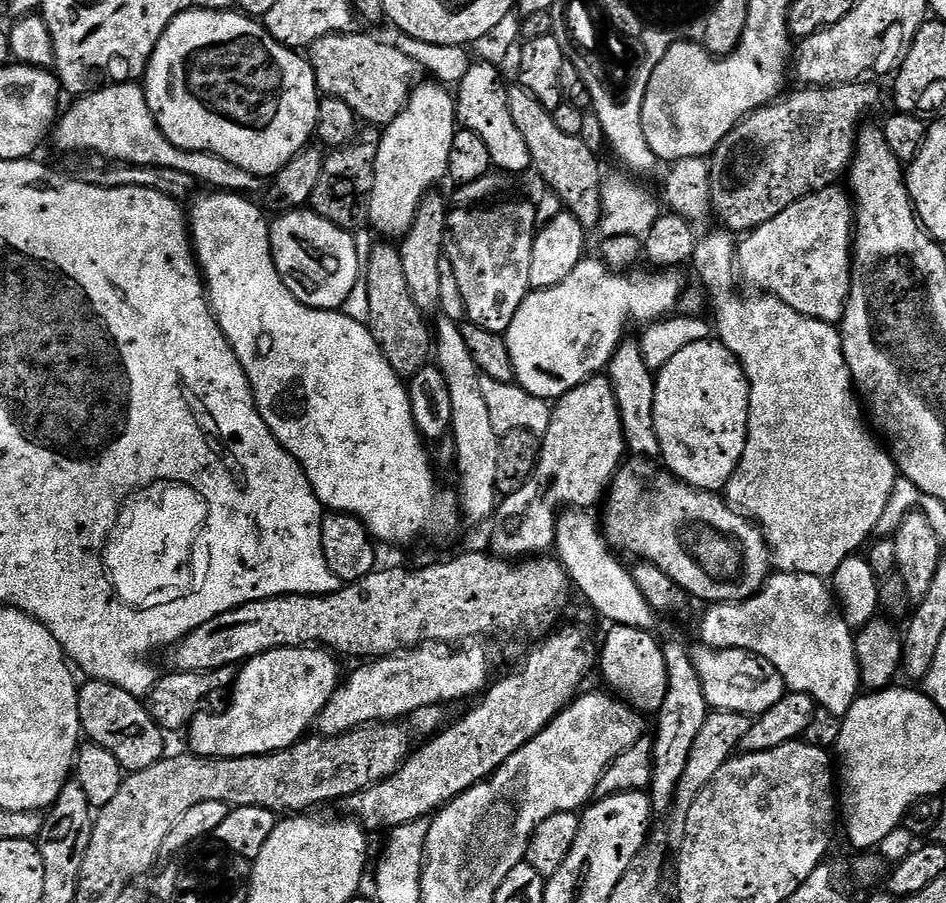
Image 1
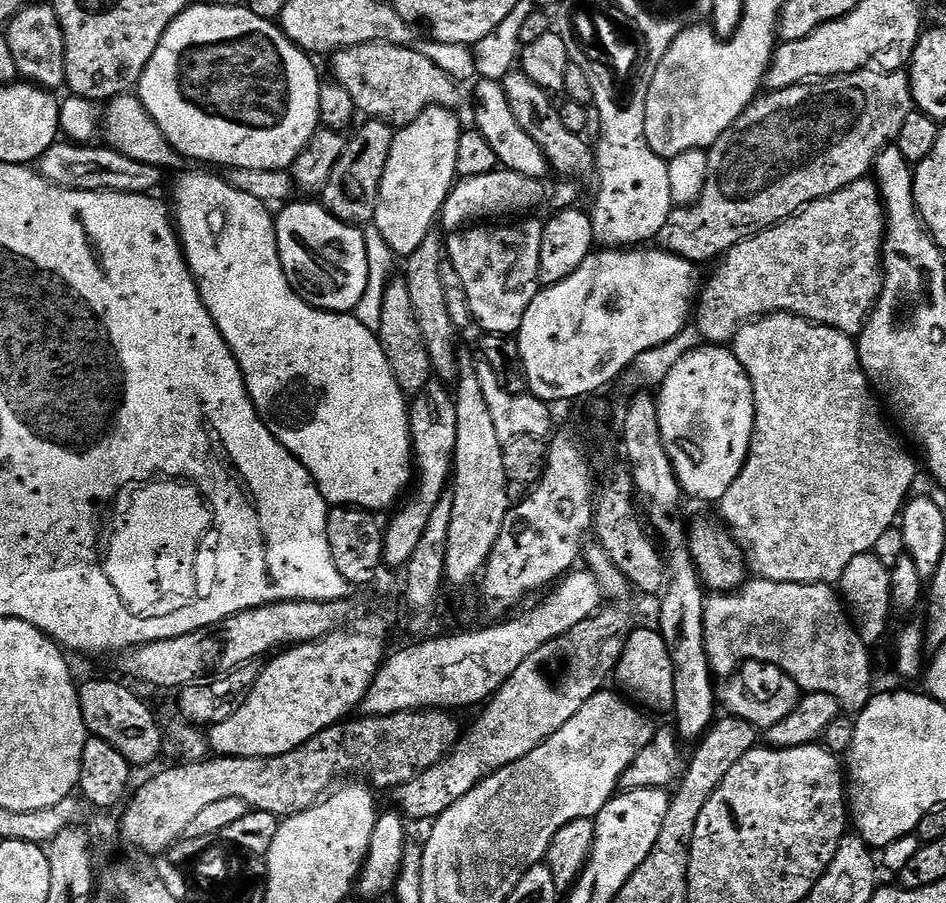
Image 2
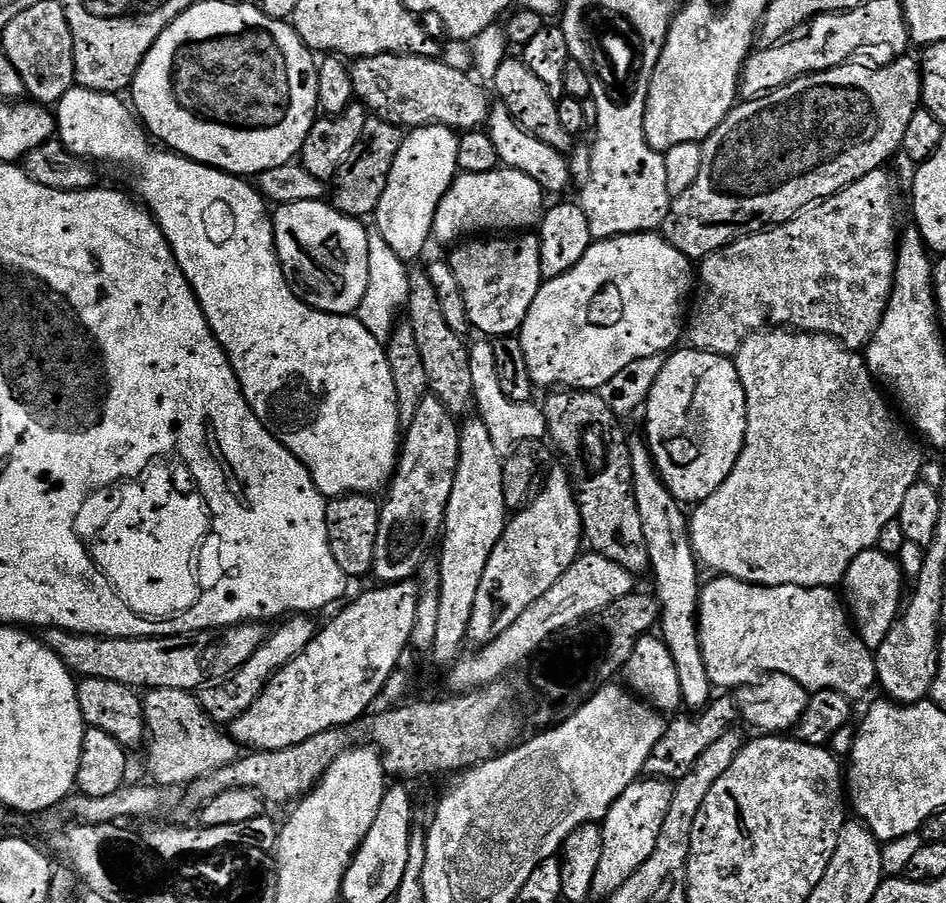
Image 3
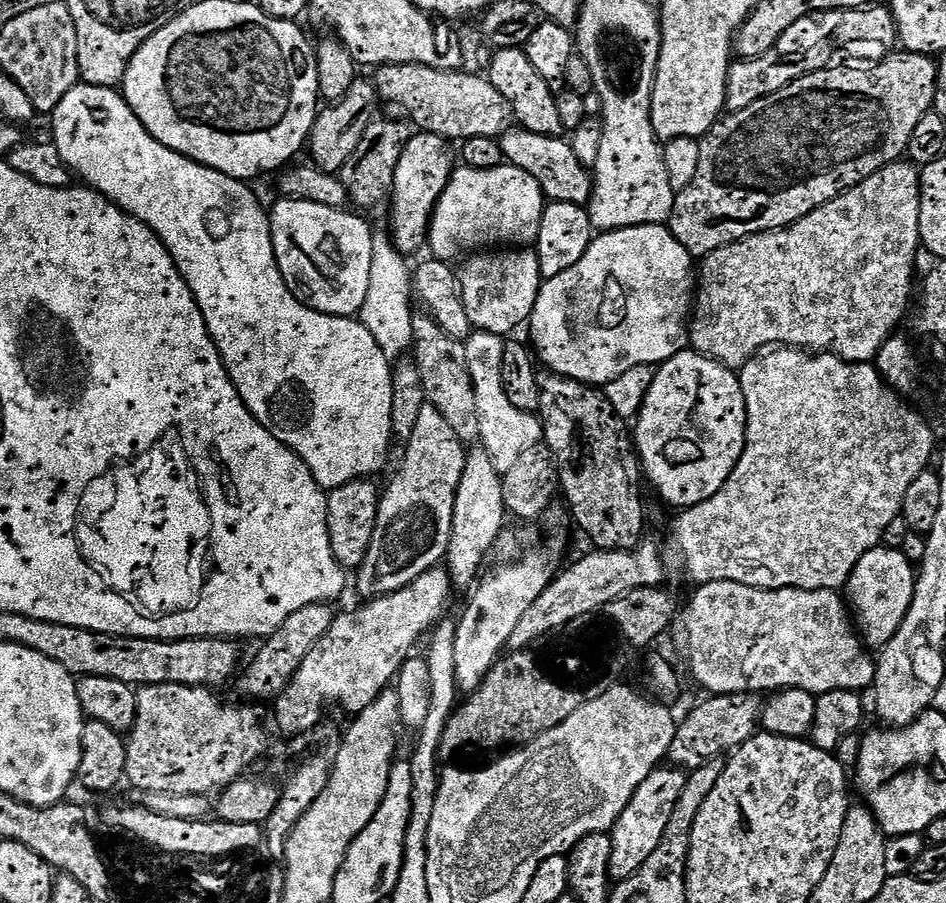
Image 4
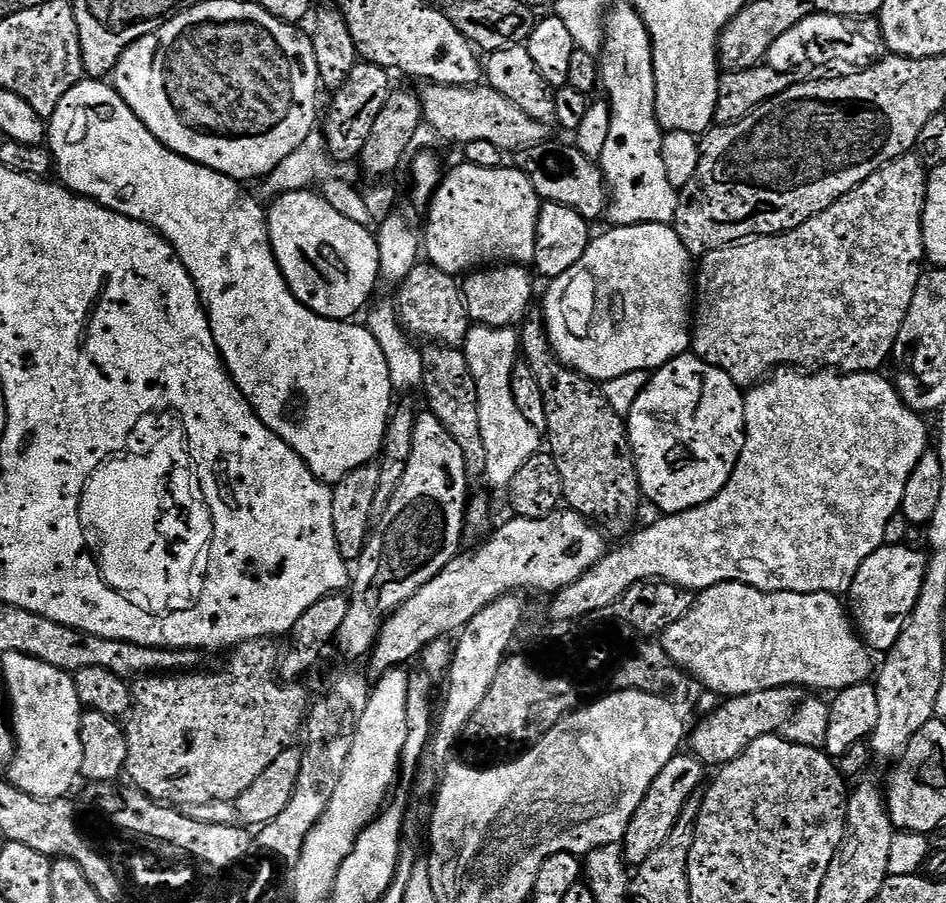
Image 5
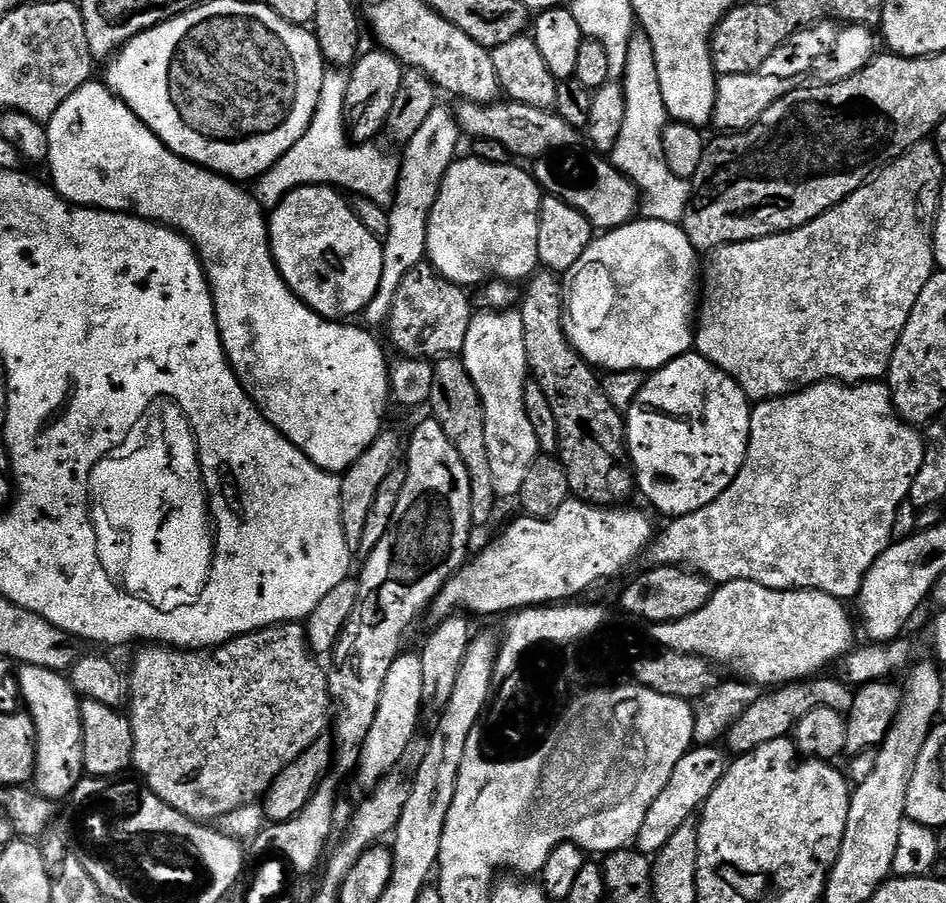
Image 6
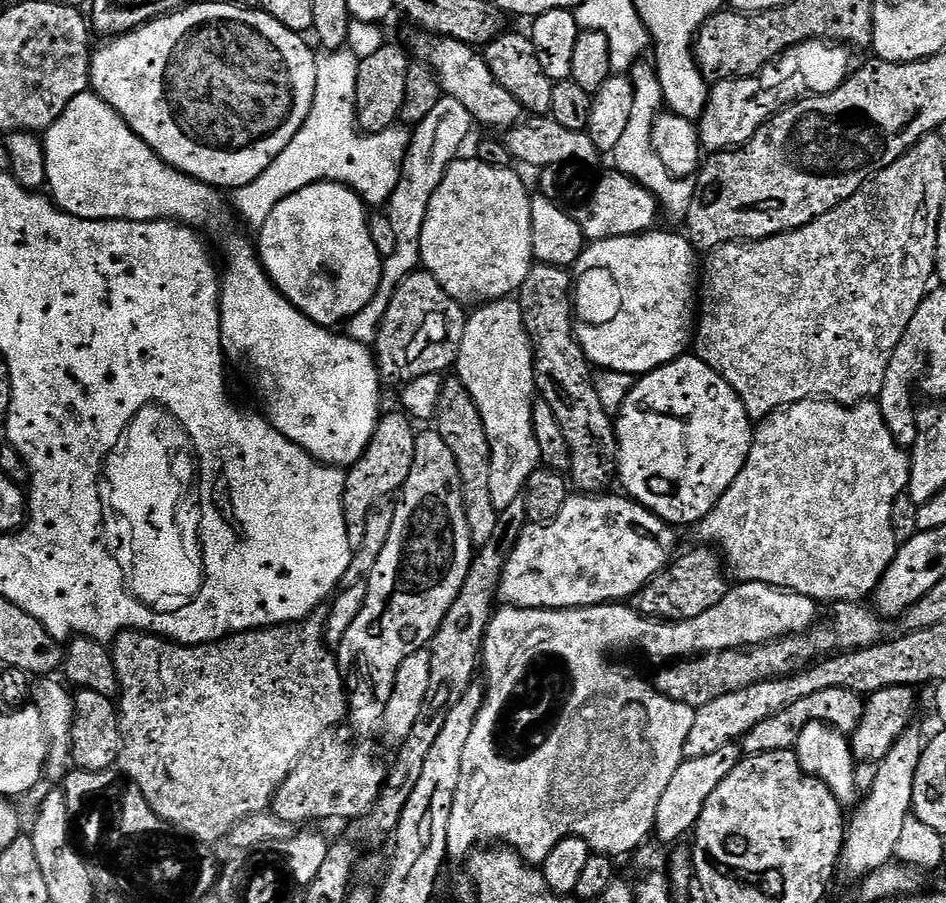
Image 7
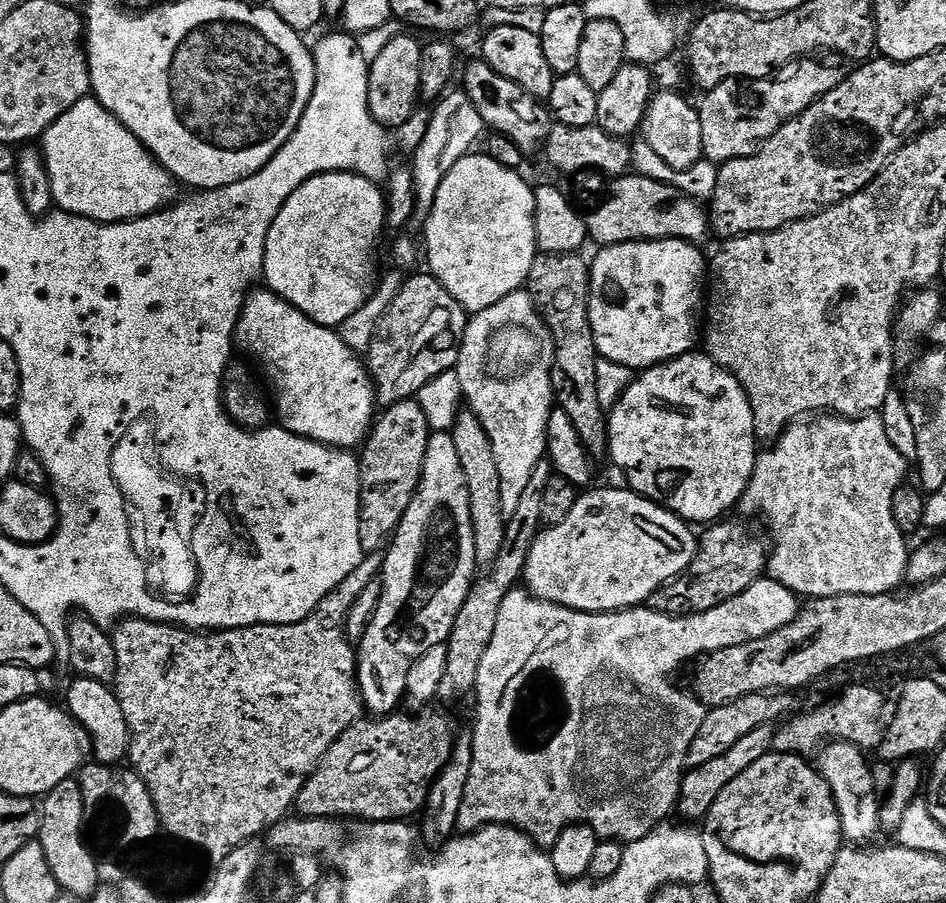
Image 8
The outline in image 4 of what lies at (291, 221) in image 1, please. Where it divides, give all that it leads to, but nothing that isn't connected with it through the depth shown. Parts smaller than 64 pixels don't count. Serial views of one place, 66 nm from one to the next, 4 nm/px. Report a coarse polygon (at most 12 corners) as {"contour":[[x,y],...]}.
{"contour":[[309,200],[270,208],[276,265],[308,308],[355,317],[373,225]]}

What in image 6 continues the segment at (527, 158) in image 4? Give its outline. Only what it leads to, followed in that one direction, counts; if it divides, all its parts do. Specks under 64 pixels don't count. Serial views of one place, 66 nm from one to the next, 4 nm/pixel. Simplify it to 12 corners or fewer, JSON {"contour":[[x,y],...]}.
{"contour":[[541,156],[547,195],[609,230],[634,220],[636,185],[608,158]]}

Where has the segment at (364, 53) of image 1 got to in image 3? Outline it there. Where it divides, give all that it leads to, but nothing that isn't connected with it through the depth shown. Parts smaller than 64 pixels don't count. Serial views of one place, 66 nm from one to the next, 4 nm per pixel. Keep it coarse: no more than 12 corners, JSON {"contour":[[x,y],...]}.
{"contour":[[378,54],[355,99],[401,129],[487,125],[485,85],[443,59]]}

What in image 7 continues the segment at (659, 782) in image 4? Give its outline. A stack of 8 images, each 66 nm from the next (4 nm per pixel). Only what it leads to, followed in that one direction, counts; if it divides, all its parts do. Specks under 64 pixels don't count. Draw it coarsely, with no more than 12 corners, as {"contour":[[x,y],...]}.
{"contour":[[733,742],[686,758],[658,802],[655,839],[695,829],[714,790],[738,766]]}

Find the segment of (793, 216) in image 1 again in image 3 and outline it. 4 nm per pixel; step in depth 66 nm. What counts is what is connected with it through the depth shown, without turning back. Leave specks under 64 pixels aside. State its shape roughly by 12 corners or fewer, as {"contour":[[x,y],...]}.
{"contour":[[879,168],[698,264],[686,340],[867,349],[896,282]]}

